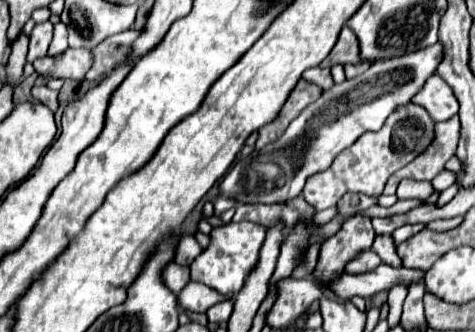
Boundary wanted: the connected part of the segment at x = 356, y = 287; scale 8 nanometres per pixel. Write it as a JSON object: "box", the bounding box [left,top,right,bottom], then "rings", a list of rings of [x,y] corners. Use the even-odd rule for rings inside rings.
{"box":[330,264,424,300],"rings":[[[380,264],[378,270],[364,272],[364,274],[348,274],[344,272],[338,280],[330,284],[330,288],[340,296],[350,300],[352,296],[372,296],[382,290],[390,290],[396,284],[410,286],[410,282],[424,280],[424,270],[414,270],[414,268],[392,268],[386,264]]]}

